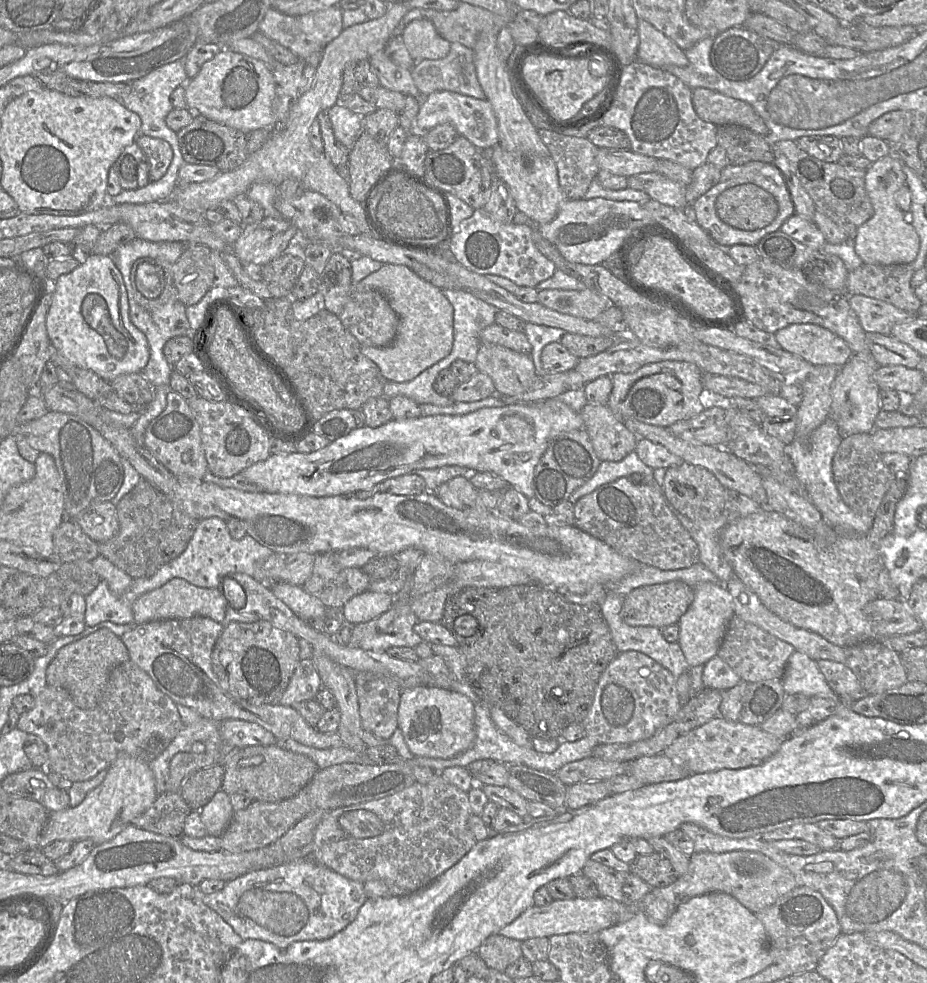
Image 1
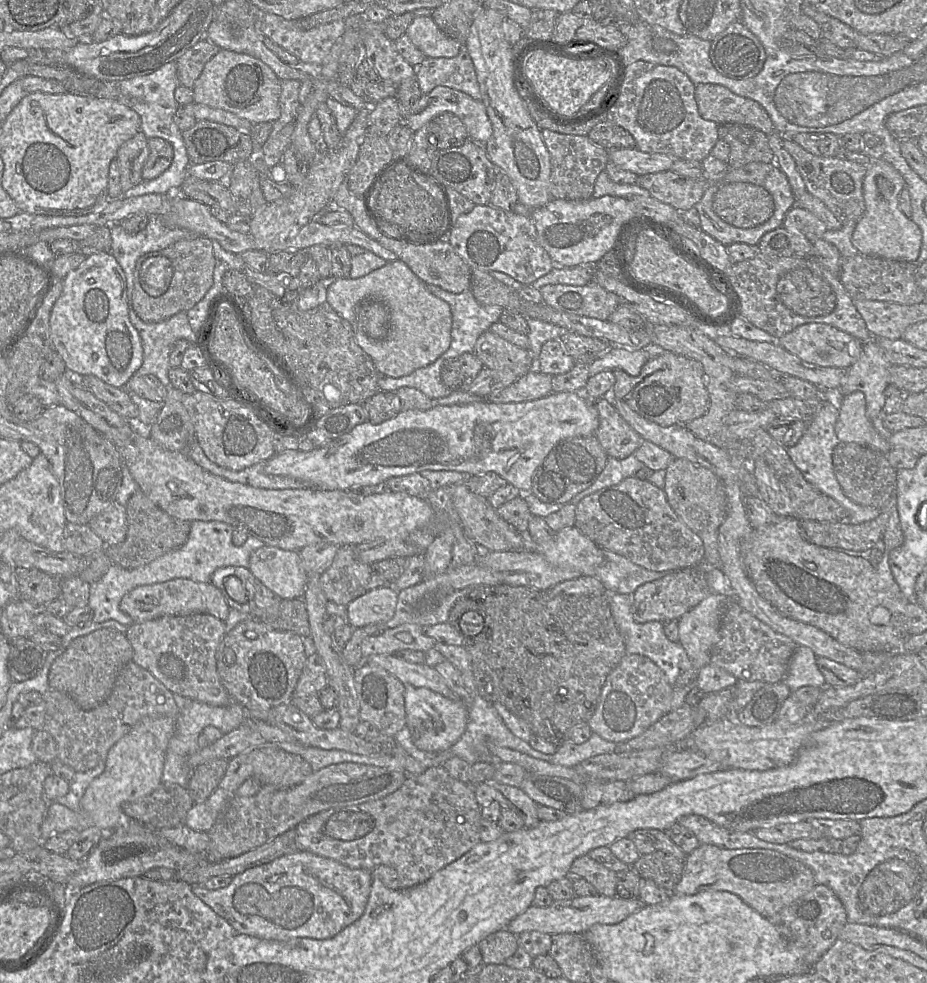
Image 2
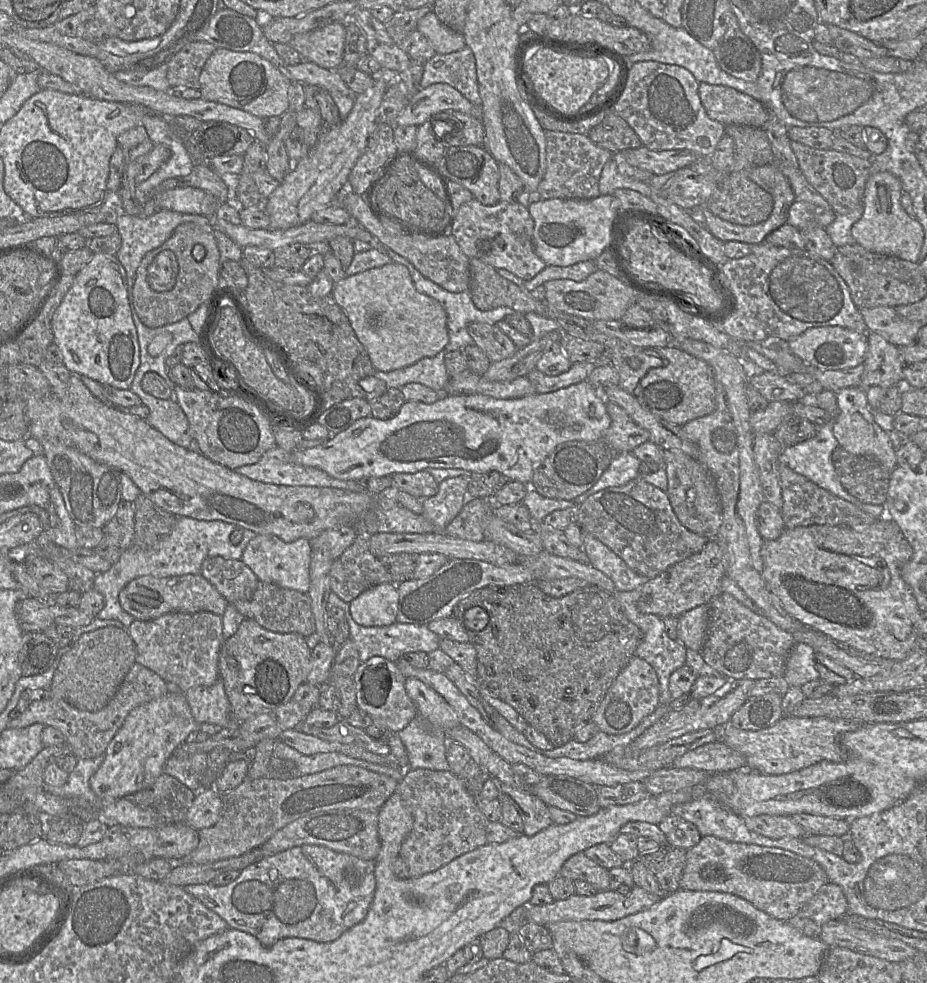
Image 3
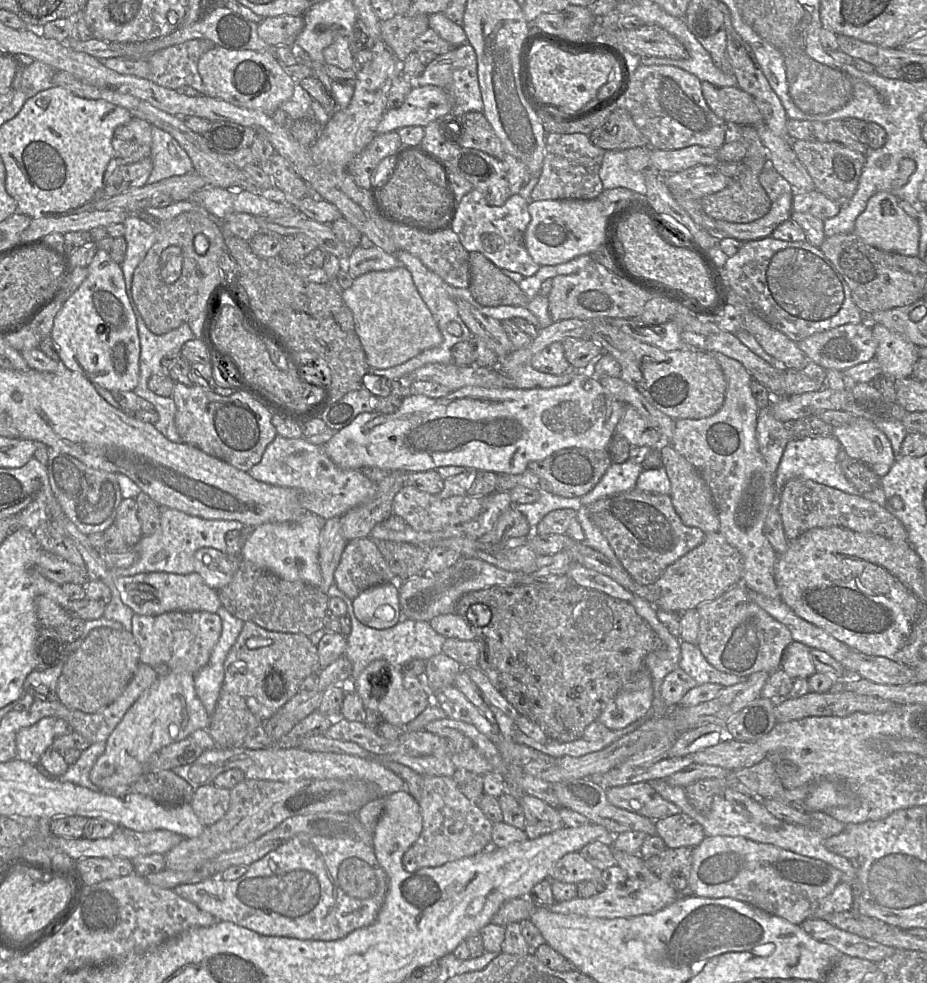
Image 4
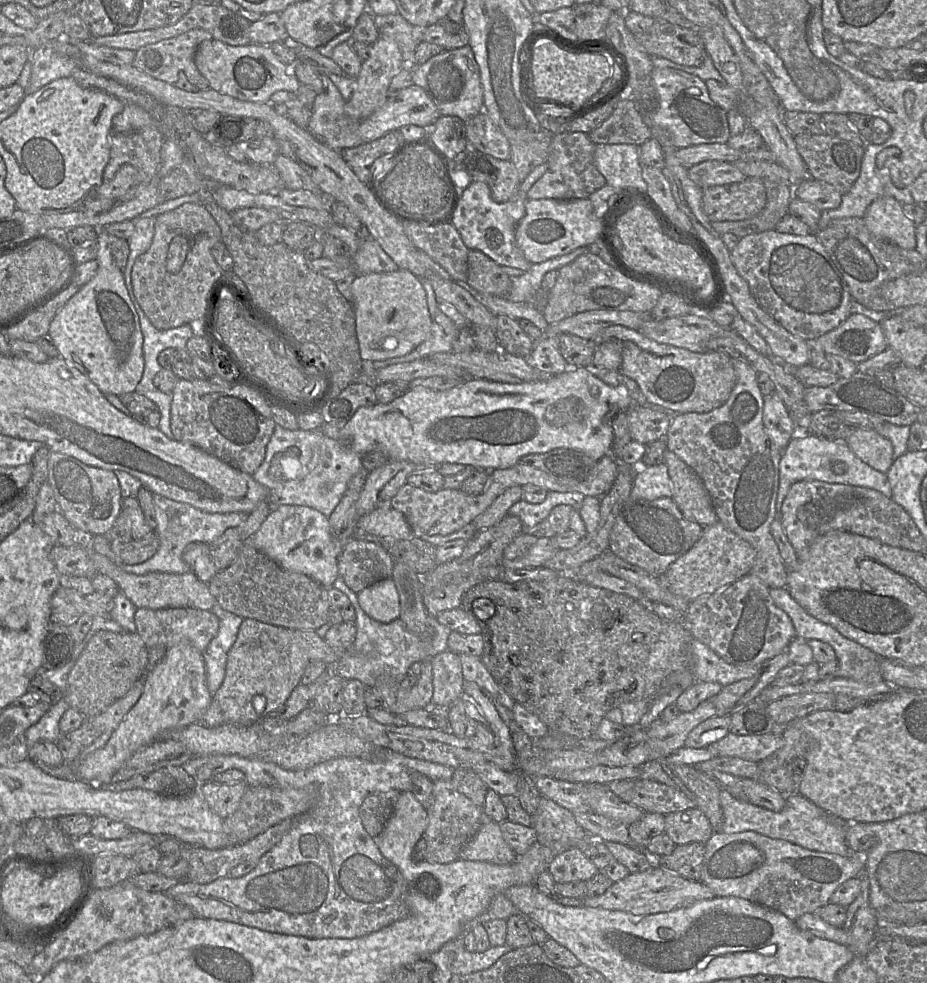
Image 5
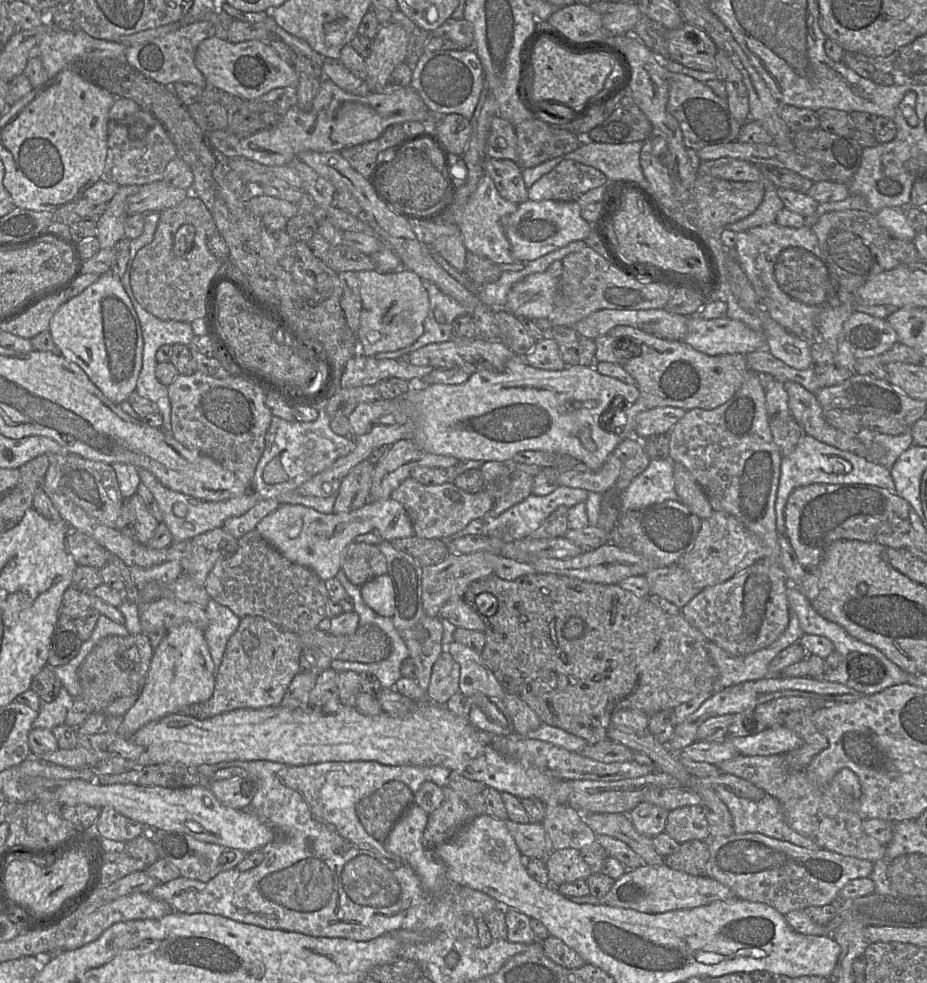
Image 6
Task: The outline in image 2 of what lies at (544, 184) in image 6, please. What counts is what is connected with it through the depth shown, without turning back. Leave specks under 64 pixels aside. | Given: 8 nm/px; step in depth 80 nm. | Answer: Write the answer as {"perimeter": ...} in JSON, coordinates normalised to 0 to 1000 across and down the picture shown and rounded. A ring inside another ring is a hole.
{"perimeter":[[[585,131],[584,137],[593,157],[595,201],[609,203],[639,201],[643,182],[657,165],[656,153],[640,145],[634,138],[606,136],[591,131]]]}

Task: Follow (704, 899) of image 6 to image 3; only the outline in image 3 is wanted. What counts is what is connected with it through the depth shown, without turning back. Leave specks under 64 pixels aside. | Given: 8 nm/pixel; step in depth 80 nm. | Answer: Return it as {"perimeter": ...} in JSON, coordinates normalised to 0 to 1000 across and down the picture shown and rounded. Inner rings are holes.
{"perimeter":[[[687,900],[680,903],[675,909],[671,909],[661,904],[645,906],[639,911],[618,909],[608,916],[598,916],[593,920],[580,922],[572,921],[569,926],[569,937],[584,941],[591,941],[592,939],[608,936],[662,937],[698,925],[711,918],[713,914],[711,910],[700,908]]]}

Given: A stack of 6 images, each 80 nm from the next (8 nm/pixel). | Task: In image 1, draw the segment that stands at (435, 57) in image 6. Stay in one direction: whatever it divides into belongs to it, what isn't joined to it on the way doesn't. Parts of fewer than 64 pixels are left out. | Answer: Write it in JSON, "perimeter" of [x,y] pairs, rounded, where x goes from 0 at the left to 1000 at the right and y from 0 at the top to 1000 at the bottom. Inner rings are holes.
{"perimeter":[[[489,43],[481,58],[456,60],[442,70],[448,87],[456,99],[470,93],[485,93],[524,101],[513,76],[510,52]]]}

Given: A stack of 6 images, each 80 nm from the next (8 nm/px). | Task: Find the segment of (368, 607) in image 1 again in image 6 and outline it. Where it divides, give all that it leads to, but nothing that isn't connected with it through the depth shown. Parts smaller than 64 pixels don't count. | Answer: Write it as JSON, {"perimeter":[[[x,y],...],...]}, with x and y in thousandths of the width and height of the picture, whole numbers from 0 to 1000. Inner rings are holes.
{"perimeter":[[[417,584],[405,587],[389,596],[392,611],[408,626],[422,629],[426,621],[425,599]]]}

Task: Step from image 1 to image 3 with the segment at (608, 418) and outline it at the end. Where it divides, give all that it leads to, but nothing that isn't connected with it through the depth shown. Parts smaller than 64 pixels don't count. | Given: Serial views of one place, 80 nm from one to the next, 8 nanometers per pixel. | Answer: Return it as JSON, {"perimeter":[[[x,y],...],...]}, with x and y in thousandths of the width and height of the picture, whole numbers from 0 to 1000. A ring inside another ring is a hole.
{"perimeter":[[[654,409],[659,431],[653,438],[653,449],[663,461],[680,461],[686,455],[701,448],[698,437],[688,433],[676,419],[662,409]]]}

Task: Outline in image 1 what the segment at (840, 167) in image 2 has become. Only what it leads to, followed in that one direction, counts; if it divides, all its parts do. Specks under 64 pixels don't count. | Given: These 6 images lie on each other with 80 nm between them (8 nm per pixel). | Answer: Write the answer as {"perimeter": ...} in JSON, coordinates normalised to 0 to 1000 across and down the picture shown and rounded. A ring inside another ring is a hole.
{"perimeter":[[[854,142],[838,144],[834,148],[834,154],[840,154],[849,160],[865,189],[876,201],[880,215],[891,219],[908,232],[915,241],[922,244],[927,231],[943,217],[934,193],[934,173],[910,169],[905,165],[886,164],[865,153],[859,143]]]}

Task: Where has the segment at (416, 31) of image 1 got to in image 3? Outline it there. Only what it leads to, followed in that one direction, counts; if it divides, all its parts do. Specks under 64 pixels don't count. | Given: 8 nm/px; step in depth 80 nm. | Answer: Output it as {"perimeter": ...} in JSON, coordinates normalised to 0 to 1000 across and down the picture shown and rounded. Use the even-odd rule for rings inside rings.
{"perimeter":[[[467,11],[450,22],[449,31],[460,38],[470,55],[484,55],[502,47],[499,35],[477,24]]]}

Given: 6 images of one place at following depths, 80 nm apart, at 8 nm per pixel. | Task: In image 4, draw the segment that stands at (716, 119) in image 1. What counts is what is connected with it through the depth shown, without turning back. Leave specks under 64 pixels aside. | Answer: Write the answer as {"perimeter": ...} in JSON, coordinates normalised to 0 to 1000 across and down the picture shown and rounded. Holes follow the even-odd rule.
{"perimeter":[[[758,82],[756,89],[766,111],[782,124],[798,128],[824,125],[822,115],[812,99],[796,87],[775,89]]]}

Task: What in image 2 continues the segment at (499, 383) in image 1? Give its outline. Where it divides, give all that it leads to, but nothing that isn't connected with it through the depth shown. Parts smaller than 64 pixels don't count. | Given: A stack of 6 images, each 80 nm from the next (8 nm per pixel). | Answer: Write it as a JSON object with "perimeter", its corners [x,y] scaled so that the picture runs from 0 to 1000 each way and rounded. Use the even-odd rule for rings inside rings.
{"perimeter":[[[529,336],[517,342],[511,359],[523,374],[549,374],[559,386],[572,376],[578,375],[578,367],[570,355],[550,349]]]}

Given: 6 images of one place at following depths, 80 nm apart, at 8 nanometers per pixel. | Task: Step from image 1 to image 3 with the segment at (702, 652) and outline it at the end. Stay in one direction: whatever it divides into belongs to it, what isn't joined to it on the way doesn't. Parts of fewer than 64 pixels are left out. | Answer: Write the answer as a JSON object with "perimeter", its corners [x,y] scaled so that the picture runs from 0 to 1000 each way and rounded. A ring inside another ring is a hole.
{"perimeter":[[[764,615],[748,619],[731,629],[731,651],[741,660],[756,662],[764,636]]]}

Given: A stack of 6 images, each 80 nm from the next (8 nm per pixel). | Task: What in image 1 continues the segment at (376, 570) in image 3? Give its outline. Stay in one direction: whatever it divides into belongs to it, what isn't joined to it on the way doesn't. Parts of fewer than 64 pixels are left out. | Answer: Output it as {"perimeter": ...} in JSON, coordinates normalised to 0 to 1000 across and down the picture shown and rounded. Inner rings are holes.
{"perimeter":[[[362,563],[341,565],[337,584],[326,597],[354,620],[369,620],[382,606],[398,600],[401,590],[389,578],[368,578],[361,571]]]}

